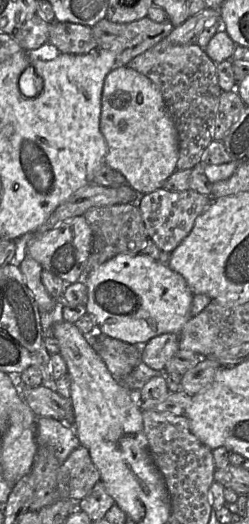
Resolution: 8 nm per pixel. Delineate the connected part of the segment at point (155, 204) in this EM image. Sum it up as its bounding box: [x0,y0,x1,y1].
[138,187,212,253]

